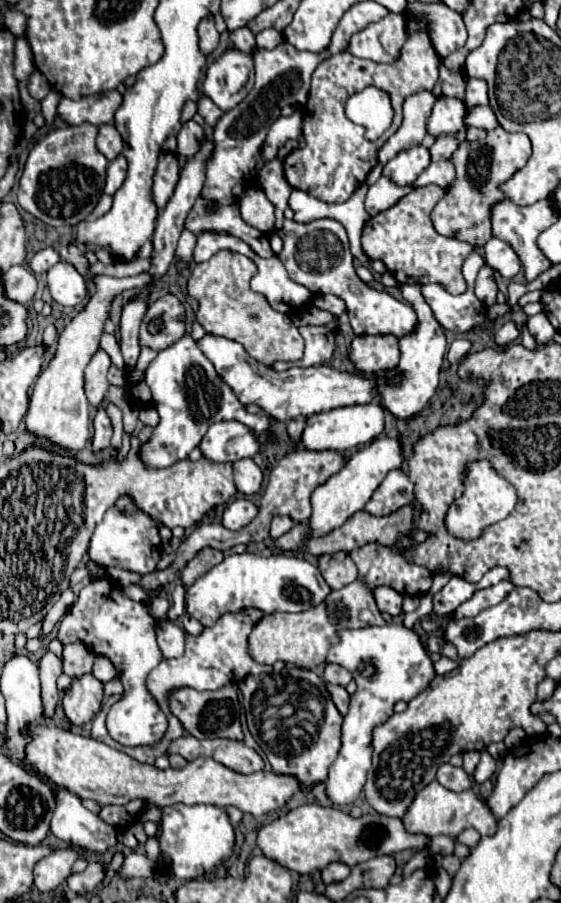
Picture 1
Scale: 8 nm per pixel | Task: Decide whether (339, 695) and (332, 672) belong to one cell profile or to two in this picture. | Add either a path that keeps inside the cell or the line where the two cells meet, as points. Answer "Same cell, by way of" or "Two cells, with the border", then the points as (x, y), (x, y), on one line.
Two cells, with the border (327, 684), (338, 685), (345, 688)

